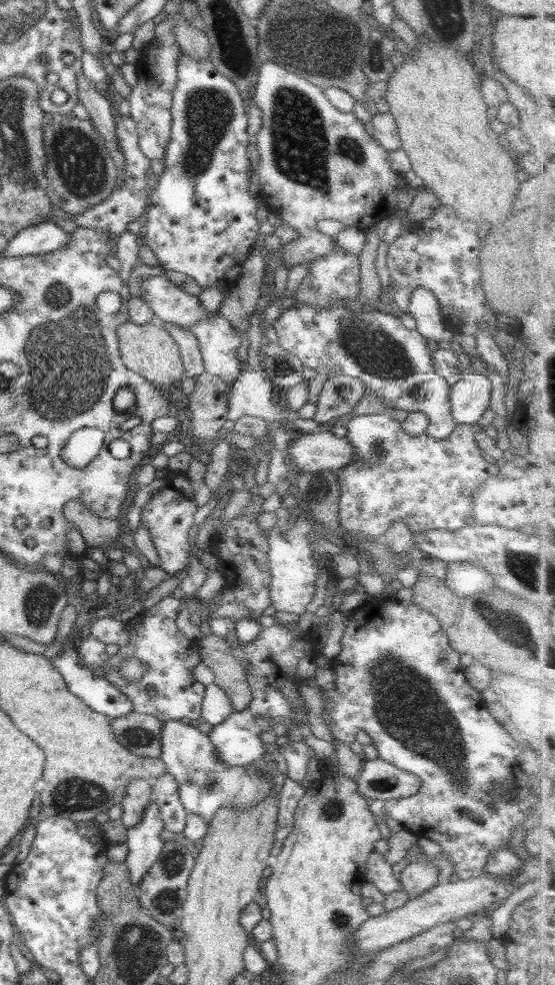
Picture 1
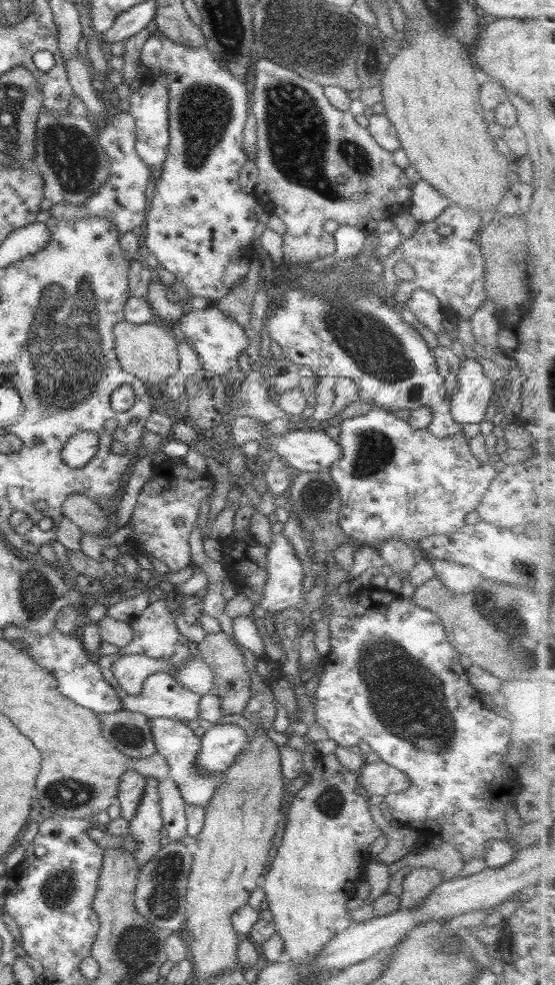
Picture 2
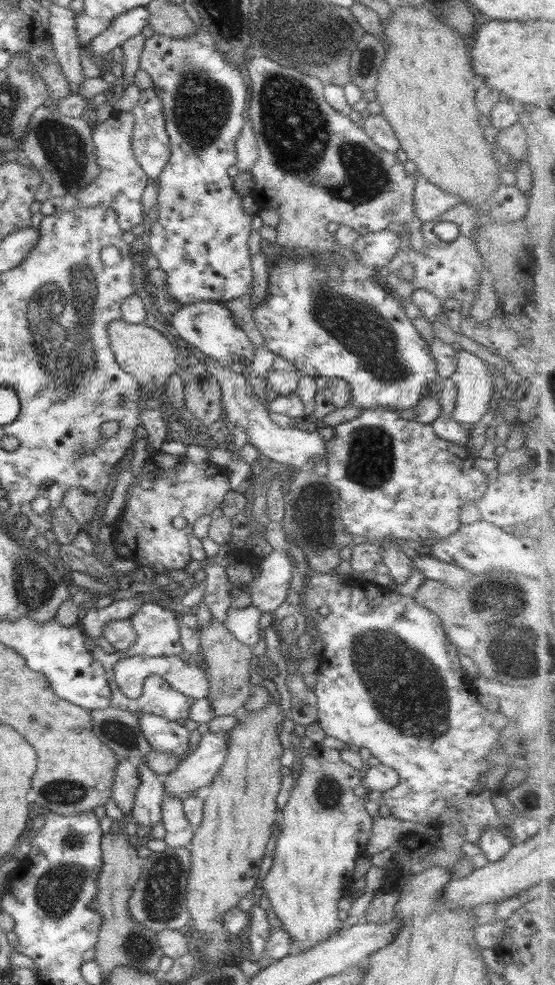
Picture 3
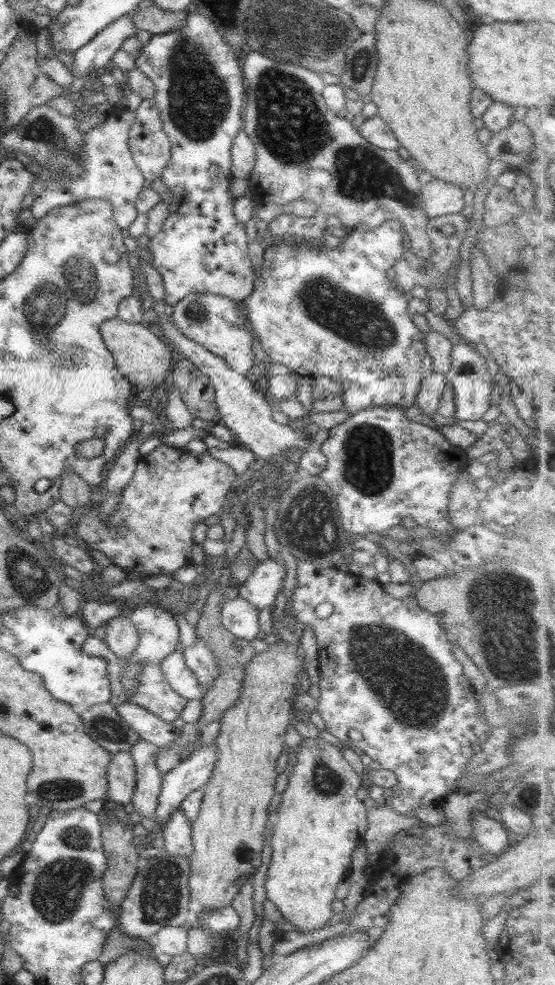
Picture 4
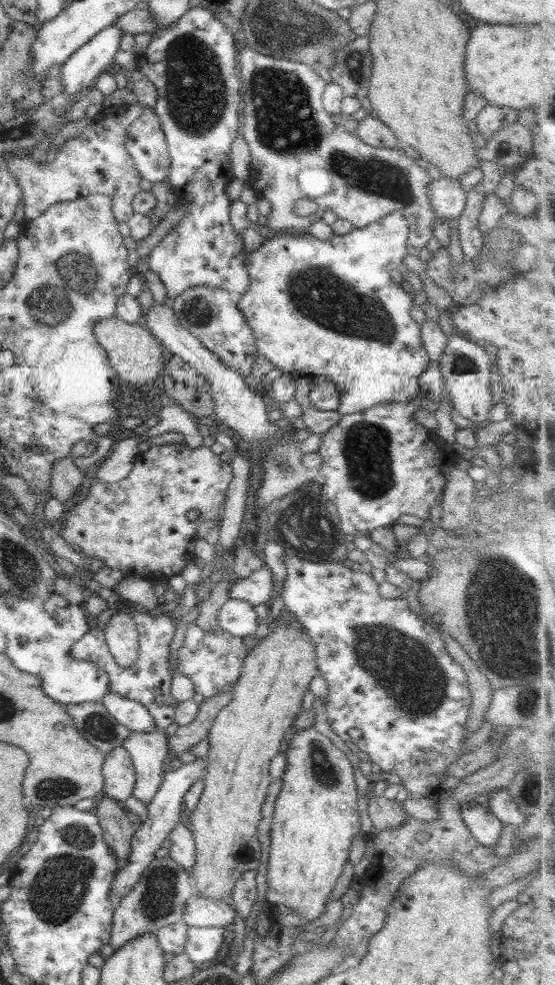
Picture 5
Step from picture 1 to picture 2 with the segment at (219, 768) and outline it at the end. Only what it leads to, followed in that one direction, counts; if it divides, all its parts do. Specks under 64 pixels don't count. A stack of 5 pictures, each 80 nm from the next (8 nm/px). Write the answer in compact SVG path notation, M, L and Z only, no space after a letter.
M149 717L151 733L158 753L168 763L169 772L167 777L179 786L182 798L191 805L201 806L204 810L210 802L214 791L221 785L222 772L203 772L195 758L201 751L201 737L194 735L194 731L178 719Z

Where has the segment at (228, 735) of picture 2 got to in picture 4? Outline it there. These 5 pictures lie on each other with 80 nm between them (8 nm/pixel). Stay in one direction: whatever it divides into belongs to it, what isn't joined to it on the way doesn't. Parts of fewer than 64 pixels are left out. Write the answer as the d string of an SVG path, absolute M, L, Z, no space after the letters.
M214 741L208 746L202 745L172 770L162 774L161 793L154 813L155 818L152 818L157 821L158 827L161 826L161 831L184 798L196 789L204 788L217 760Z

